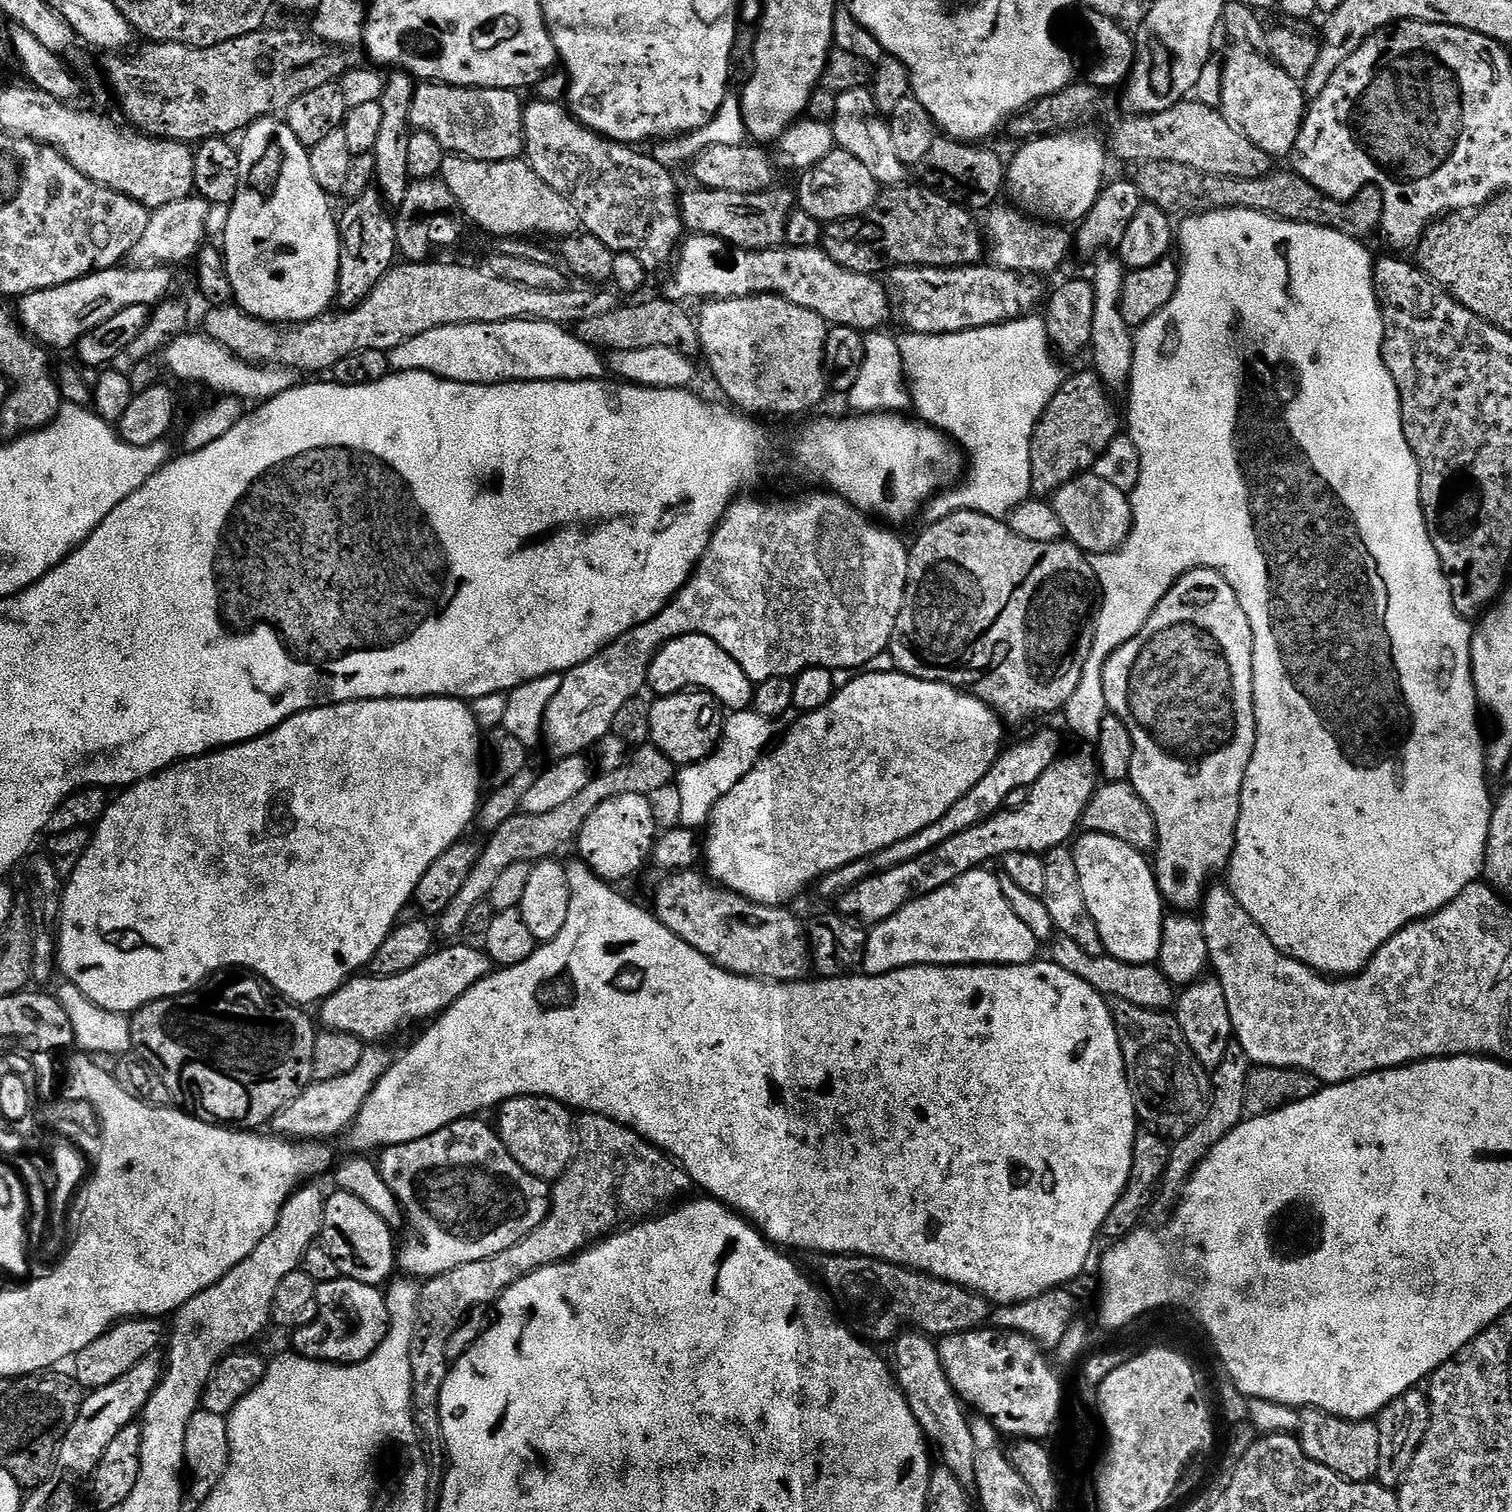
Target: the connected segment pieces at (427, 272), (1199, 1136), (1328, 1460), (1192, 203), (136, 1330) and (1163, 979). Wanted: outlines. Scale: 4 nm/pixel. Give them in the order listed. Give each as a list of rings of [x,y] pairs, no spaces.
[[[400,262],[393,266],[389,272],[382,278],[382,282],[378,282],[374,286],[372,293],[357,306],[357,308],[349,308],[347,310],[337,311],[337,316],[333,314],[325,314],[316,316],[312,320],[307,320],[304,324],[294,324],[285,326],[283,324],[268,324],[265,320],[255,320],[252,316],[248,316],[243,310],[235,306],[225,307],[209,307],[208,313],[204,316],[203,335],[209,336],[214,342],[218,342],[233,352],[239,360],[244,360],[247,364],[255,364],[257,366],[267,366],[269,368],[293,368],[298,374],[304,372],[324,372],[327,373],[338,362],[342,362],[342,358],[347,358],[350,354],[358,354],[358,350],[382,350],[383,352],[391,352],[393,348],[402,346],[402,342],[406,342],[410,338],[418,338],[418,334],[426,334],[426,330],[434,330],[438,326],[454,326],[455,324],[493,324],[494,322],[510,322],[511,320],[541,320],[542,322],[550,322],[551,324],[562,324],[565,326],[575,326],[586,322],[586,318],[598,318],[602,314],[610,314],[610,310],[614,310],[618,306],[618,300],[611,291],[601,290],[596,286],[569,286],[566,290],[530,290],[530,286],[518,286],[518,282],[502,282],[502,278],[494,278],[490,274],[486,274],[483,267],[467,268],[464,264],[436,264],[440,262],[425,262],[423,264],[410,264]]]
[[[1243,1054],[1237,1055],[1237,1057],[1236,1061],[1233,1059],[1231,1062],[1225,1062],[1211,1069],[1212,1094],[1209,1108],[1202,1120],[1190,1130],[1187,1136],[1177,1139],[1171,1145],[1162,1187],[1154,1201],[1157,1209],[1159,1207],[1168,1208],[1167,1210],[1175,1209],[1188,1184],[1188,1179],[1194,1175],[1197,1166],[1208,1157],[1210,1150],[1214,1150],[1214,1146],[1218,1146],[1218,1142],[1222,1142],[1222,1138],[1226,1138],[1226,1134],[1230,1134],[1230,1130],[1237,1128],[1241,1120],[1245,1119],[1246,1078],[1250,1071],[1250,1061]]]
[[[1305,1408],[1300,1412],[1298,1439],[1311,1460],[1326,1466],[1326,1470],[1334,1470],[1343,1480],[1352,1480],[1355,1484],[1376,1480],[1380,1435],[1372,1420],[1347,1420],[1317,1408]]]
[[[1142,162],[1135,165],[1133,172],[1136,173],[1131,173],[1130,179],[1140,191],[1141,201],[1158,206],[1158,210],[1173,218],[1201,216],[1215,208],[1245,208],[1277,216],[1280,220],[1333,228],[1347,236],[1377,235],[1384,213],[1384,199],[1372,184],[1367,184],[1354,199],[1345,202],[1322,194],[1322,190],[1310,186],[1310,182],[1295,170],[1287,171],[1273,170],[1262,178],[1226,178],[1208,176],[1178,162]]]
[[[137,1316],[130,1320],[121,1320],[103,1332],[86,1350],[76,1353],[74,1375],[80,1387],[85,1390],[110,1386],[110,1382],[122,1378],[133,1366],[138,1366],[142,1358],[153,1355],[156,1347],[163,1345],[166,1340],[166,1324],[163,1319],[150,1316]]]
[[[1057,935],[1051,941],[1050,947],[1052,947],[1050,959],[1053,964],[1062,966],[1062,970],[1070,970],[1070,974],[1094,986],[1094,990],[1098,990],[1105,998],[1125,1000],[1132,1002],[1135,1006],[1159,1010],[1168,1010],[1173,1007],[1178,995],[1177,989],[1155,963],[1131,964],[1107,954],[1091,956],[1086,954],[1086,950],[1082,950],[1082,946],[1078,946],[1078,942],[1070,942],[1070,938],[1061,935]]]

